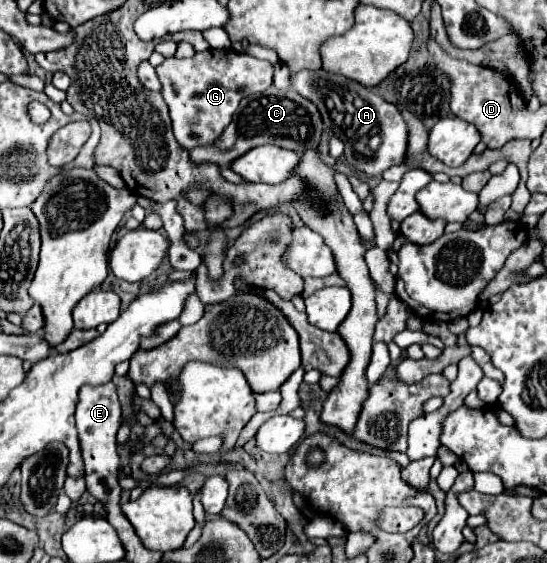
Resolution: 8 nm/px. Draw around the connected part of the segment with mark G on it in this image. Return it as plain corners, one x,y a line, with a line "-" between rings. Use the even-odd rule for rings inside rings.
232,49
196,51
190,59
168,57
156,67
162,83
162,97
170,109
174,137
182,149
192,151
200,145
214,143
228,127
242,97
266,91
272,85
272,63
260,61

